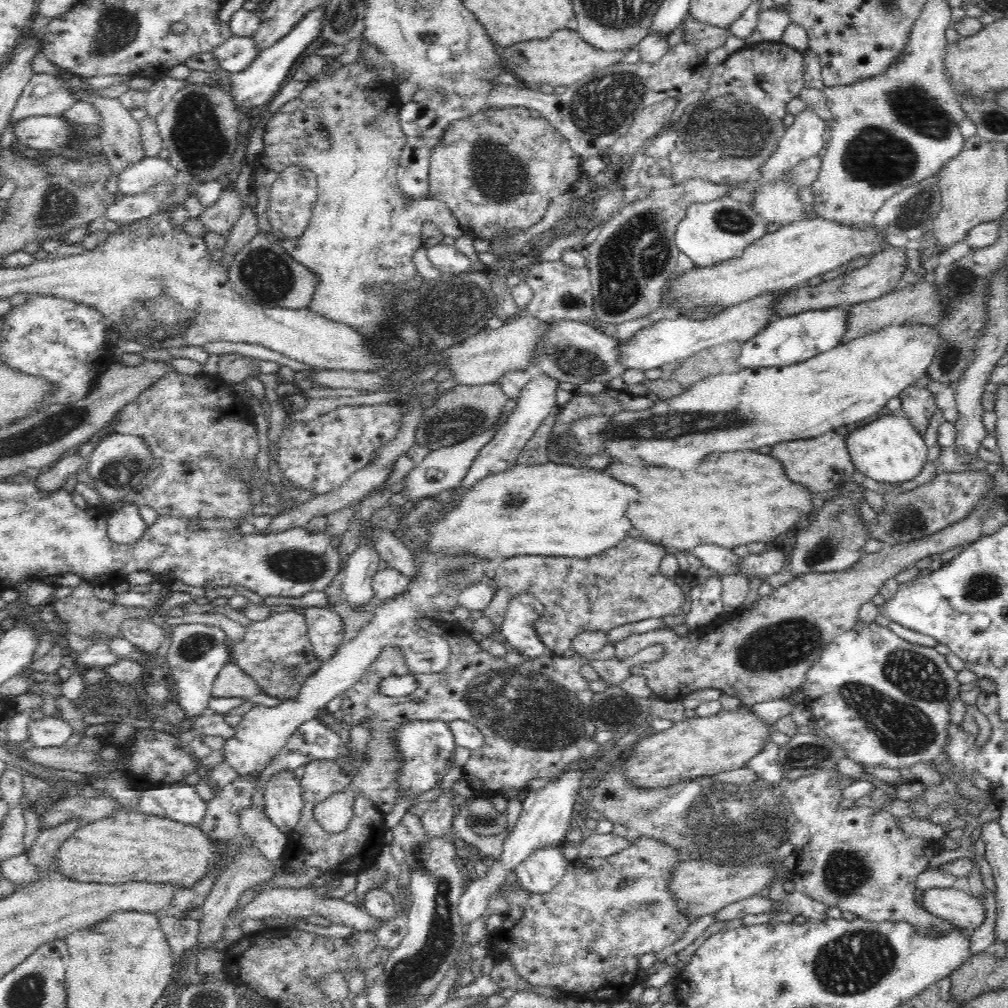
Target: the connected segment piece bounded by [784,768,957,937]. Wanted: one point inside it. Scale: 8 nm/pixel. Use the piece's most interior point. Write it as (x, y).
(857, 859)

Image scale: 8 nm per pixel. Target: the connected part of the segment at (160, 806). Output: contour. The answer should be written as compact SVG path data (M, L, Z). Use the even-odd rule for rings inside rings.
M174 783L143 791L136 812L170 818L187 825L200 825L208 805L198 796L195 786Z

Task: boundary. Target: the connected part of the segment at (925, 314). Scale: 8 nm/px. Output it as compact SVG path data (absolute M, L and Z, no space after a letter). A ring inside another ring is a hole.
M919 279L916 283L906 285L882 295L874 300L867 300L848 307L848 330L841 338L841 344L850 342L855 338L866 336L866 334L877 332L888 326L911 326L938 324L944 318L943 304L939 304L936 287L930 281Z

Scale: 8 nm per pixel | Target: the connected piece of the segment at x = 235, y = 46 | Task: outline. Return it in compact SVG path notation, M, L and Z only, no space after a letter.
M233 36L211 50L221 68L231 74L248 68L259 52L251 38L239 36Z

